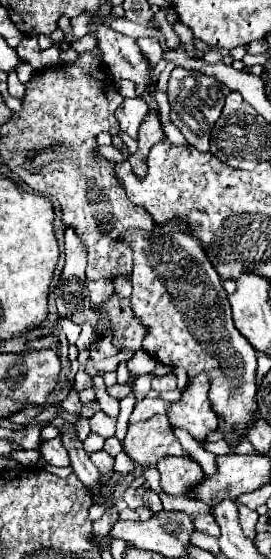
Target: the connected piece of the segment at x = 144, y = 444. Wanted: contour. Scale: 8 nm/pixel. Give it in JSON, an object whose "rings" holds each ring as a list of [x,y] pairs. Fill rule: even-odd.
{"rings":[[[165,414],[131,424],[123,440],[123,452],[141,466],[155,466],[163,456],[187,456],[187,452],[175,440]]]}

